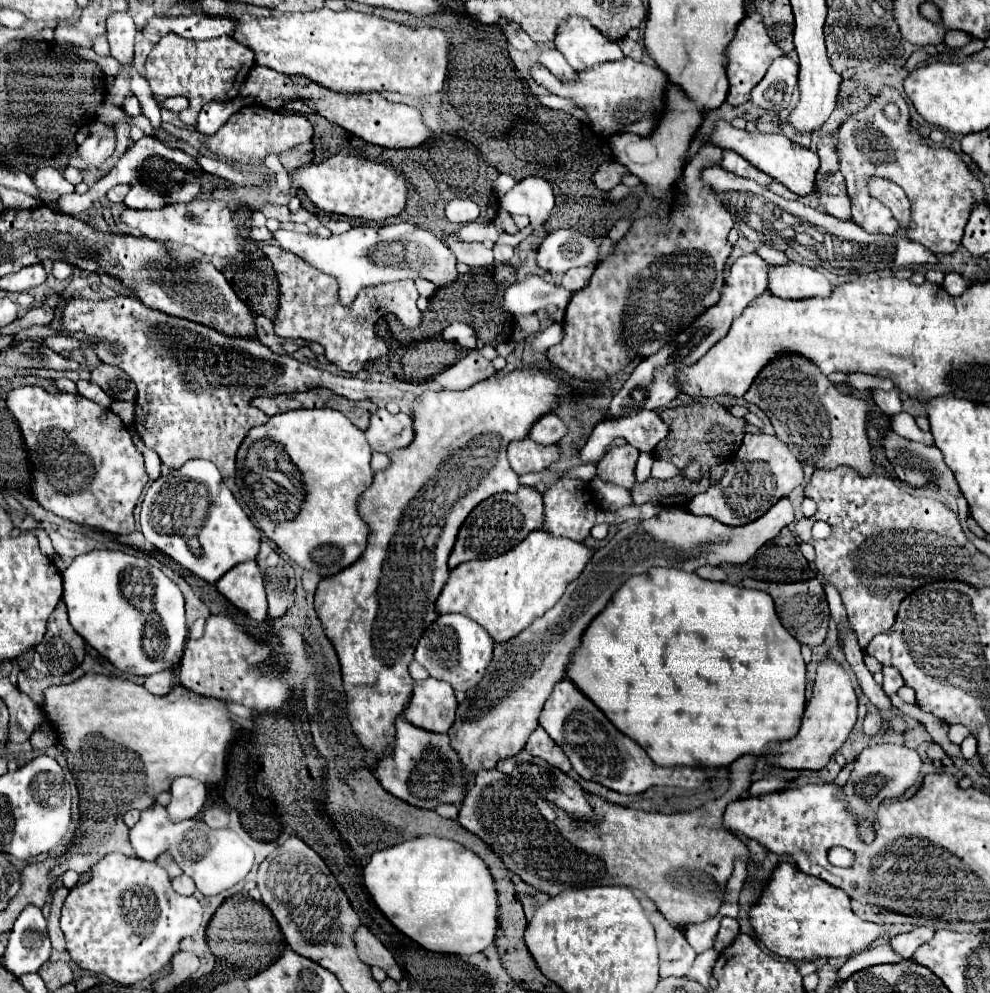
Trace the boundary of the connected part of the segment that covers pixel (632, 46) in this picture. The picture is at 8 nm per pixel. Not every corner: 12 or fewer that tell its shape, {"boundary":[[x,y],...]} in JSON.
{"boundary":[[627,37],[619,39],[621,51],[627,57],[641,61],[643,45]]}

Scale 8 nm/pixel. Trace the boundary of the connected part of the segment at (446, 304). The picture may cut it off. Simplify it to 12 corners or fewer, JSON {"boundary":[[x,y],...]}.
{"boundary":[[489,269],[435,291],[417,329],[389,321],[397,341],[439,337],[459,321],[485,345],[511,341],[513,319]]}

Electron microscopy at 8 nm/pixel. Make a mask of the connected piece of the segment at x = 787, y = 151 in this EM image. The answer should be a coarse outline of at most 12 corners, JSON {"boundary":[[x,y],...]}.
{"boundary":[[715,125],[733,149],[797,195],[815,191],[819,157],[785,135]]}

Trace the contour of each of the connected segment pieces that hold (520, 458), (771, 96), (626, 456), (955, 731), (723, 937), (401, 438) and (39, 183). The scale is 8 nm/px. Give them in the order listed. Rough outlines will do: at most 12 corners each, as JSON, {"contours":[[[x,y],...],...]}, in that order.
{"contours":[[[531,439],[507,449],[517,475],[547,469],[561,455],[557,445],[543,447]],[[775,59],[751,91],[751,103],[775,113],[787,109],[799,67]],[[629,443],[597,463],[597,477],[631,489],[639,451]],[[951,725],[949,739],[961,745],[971,735],[965,725]],[[724,917],[715,950],[730,946],[740,933],[737,919]],[[377,409],[365,435],[389,453],[413,441],[413,419]],[[39,169],[33,183],[41,191],[59,195],[73,193],[75,187],[61,171]]]}

